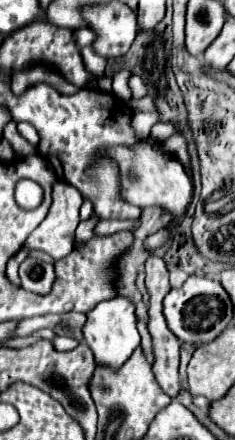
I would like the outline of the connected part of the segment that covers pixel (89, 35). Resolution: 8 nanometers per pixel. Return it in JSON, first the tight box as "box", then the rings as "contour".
{"box":[76,28,96,46],"contour":[[[80,28],[76,32],[76,44],[78,46],[92,46],[94,40],[96,40],[96,34],[92,30],[88,30],[88,28]]]}

